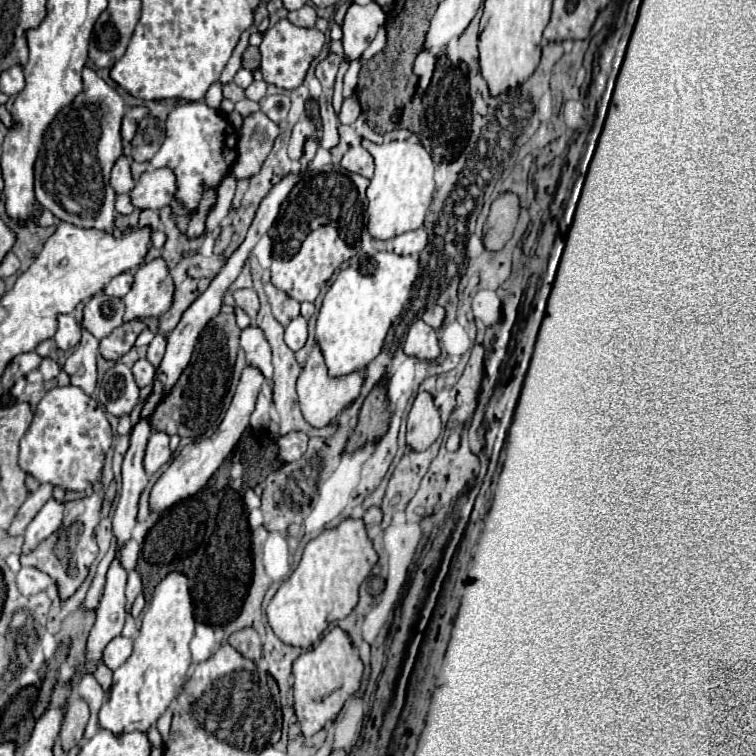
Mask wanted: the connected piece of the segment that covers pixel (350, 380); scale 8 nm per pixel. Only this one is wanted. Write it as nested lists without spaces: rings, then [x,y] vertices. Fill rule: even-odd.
[[[314,345],[312,353],[298,377],[298,399],[300,399],[300,409],[302,409],[304,419],[316,429],[330,425],[360,395],[362,383],[364,383],[364,379],[360,373],[350,373],[350,377],[338,377],[338,379],[328,377],[324,357],[322,357],[320,349]]]

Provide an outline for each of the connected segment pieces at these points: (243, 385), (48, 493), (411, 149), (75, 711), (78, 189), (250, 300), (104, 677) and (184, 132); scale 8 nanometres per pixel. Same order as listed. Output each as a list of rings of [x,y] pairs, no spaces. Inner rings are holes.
[[[246,365],[246,369],[242,371],[242,377],[240,377],[240,383],[236,387],[236,393],[234,393],[234,399],[226,411],[226,417],[222,419],[218,431],[204,439],[204,441],[198,441],[198,443],[192,443],[192,445],[186,445],[176,457],[174,461],[170,463],[170,467],[164,471],[164,475],[158,479],[158,483],[154,485],[152,493],[150,493],[150,507],[154,511],[158,509],[166,509],[170,505],[174,505],[176,501],[180,499],[186,499],[190,495],[194,495],[198,489],[202,489],[206,485],[206,481],[214,475],[214,471],[222,465],[222,461],[230,455],[230,451],[234,449],[234,445],[238,443],[242,431],[248,427],[248,419],[250,419],[250,413],[254,411],[254,405],[256,405],[256,397],[260,393],[260,387],[264,383],[264,375],[258,367],[254,365]]]
[[[42,483],[42,485],[24,501],[24,505],[20,507],[16,519],[12,521],[8,533],[10,533],[10,535],[22,535],[22,533],[26,531],[28,523],[34,519],[34,515],[42,509],[42,505],[44,505],[50,497],[52,497],[52,485],[50,485],[50,483]]]
[[[395,131],[384,135],[382,145],[374,145],[370,141],[362,143],[370,151],[376,163],[374,177],[370,179],[370,185],[368,185],[368,209],[366,209],[368,223],[366,227],[368,227],[368,233],[378,241],[386,241],[406,231],[422,227],[422,221],[430,207],[430,199],[434,191],[436,163],[432,159],[432,153],[412,138],[396,141]]]
[[[72,691],[64,721],[62,721],[62,731],[60,731],[60,741],[62,741],[64,751],[70,751],[72,747],[76,747],[80,743],[80,739],[84,737],[88,719],[90,719],[88,703],[76,691]]]
[[[84,67],[82,81],[84,89],[56,115],[44,133],[44,159],[34,165],[36,201],[60,221],[76,227],[114,231],[116,193],[110,189],[110,169],[122,155],[120,121],[126,105],[116,89],[102,81],[94,69]]]
[[[238,289],[234,291],[234,299],[236,299],[236,305],[242,307],[250,319],[256,319],[256,313],[258,313],[258,295],[254,293],[254,289]]]
[[[102,663],[102,665],[98,665],[98,669],[96,669],[94,677],[96,677],[96,681],[102,685],[102,689],[104,689],[104,691],[108,691],[108,689],[110,689],[110,685],[112,685],[112,671],[110,671],[104,663]]]
[[[194,101],[194,103],[182,103],[176,105],[168,119],[166,119],[166,139],[160,147],[160,151],[152,157],[150,165],[152,167],[168,167],[174,171],[176,181],[178,181],[178,191],[176,197],[190,209],[196,211],[198,201],[202,197],[204,185],[218,187],[222,177],[228,173],[236,159],[236,143],[238,131],[229,123],[228,119],[221,115],[219,109],[210,109],[204,101]],[[178,139],[192,139],[190,145],[184,143],[182,147],[166,147],[168,143],[174,143]]]

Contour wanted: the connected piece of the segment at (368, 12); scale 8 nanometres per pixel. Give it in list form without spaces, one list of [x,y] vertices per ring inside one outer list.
[[[352,1],[342,23],[344,57],[348,61],[358,59],[364,53],[364,49],[370,45],[370,41],[374,39],[378,27],[382,27],[384,23],[386,23],[386,13],[376,1],[370,1],[364,7]]]

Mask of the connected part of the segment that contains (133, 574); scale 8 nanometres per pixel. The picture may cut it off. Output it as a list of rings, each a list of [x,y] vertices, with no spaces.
[[[134,569],[128,573],[128,585],[126,585],[126,607],[130,611],[132,601],[136,599],[136,595],[142,593],[142,575]]]

